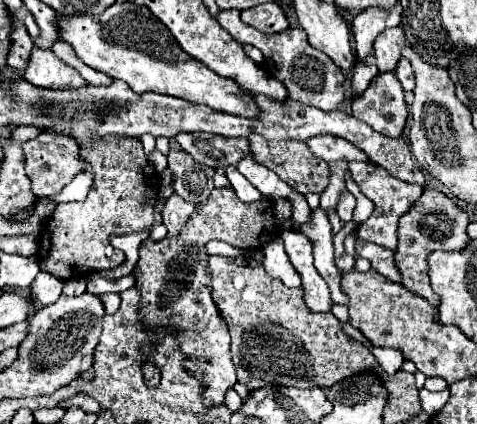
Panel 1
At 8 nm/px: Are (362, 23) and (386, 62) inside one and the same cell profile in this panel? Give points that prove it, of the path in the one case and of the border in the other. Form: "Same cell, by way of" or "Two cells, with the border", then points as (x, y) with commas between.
Two cells, with the border (373, 50), (375, 38), (383, 30), (400, 26)

